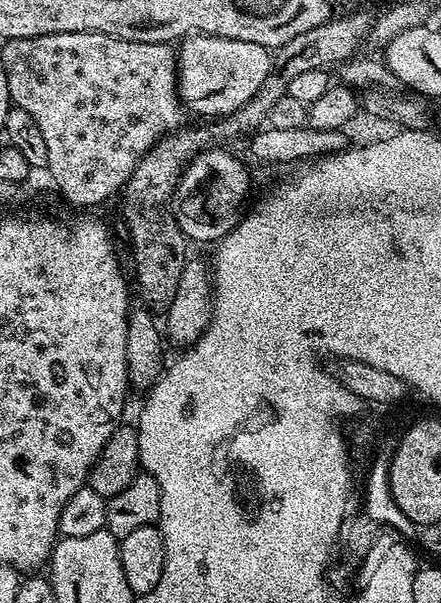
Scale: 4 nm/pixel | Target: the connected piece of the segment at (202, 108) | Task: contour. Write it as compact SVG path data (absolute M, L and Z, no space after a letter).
M190 34L180 46L176 51L177 93L190 115L202 114L205 120L234 114L243 108L259 88L263 88L263 80L274 73L270 47L251 44L247 40Z

